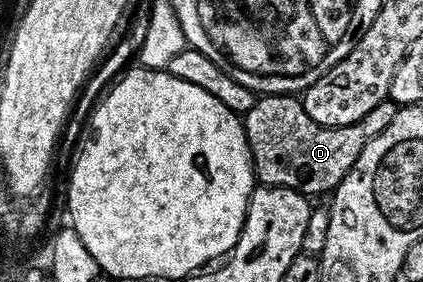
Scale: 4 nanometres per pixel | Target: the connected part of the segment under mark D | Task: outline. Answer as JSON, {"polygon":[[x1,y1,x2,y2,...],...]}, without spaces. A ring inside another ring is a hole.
{"polygon":[[263,94,256,99,255,104,242,117,243,129,247,135,247,145,251,151,251,162,255,165,255,178,260,185,270,186,272,188,294,188,296,192,302,192,308,198,319,196,322,192,326,194,334,193,335,187,338,186,345,178,345,174,349,174,349,170,353,166,353,162,357,162,359,151,361,151,369,140,372,140,377,134,381,134,381,130,385,130,385,126,389,126,389,122,394,118,397,111,397,105,394,100,388,98,382,100,377,106,373,106,373,110,369,110,369,114,365,114,365,118,361,118,356,124,349,126,341,126,340,128,326,128,317,122,313,122,313,118,309,118,309,114,305,114,303,109,303,101,295,94]]}

